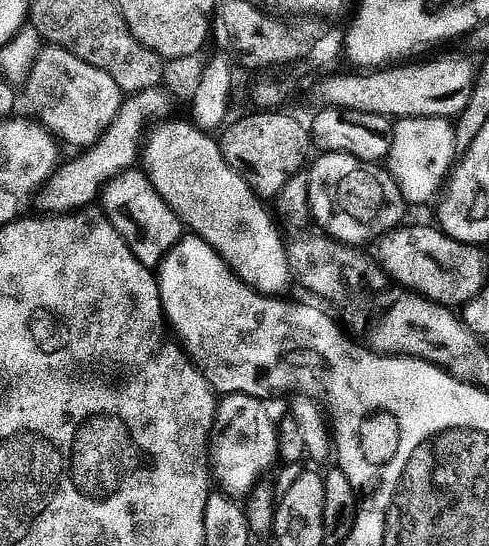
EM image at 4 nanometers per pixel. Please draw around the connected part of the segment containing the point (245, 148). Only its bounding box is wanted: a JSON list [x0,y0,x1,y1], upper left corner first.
[219,111,310,199]

